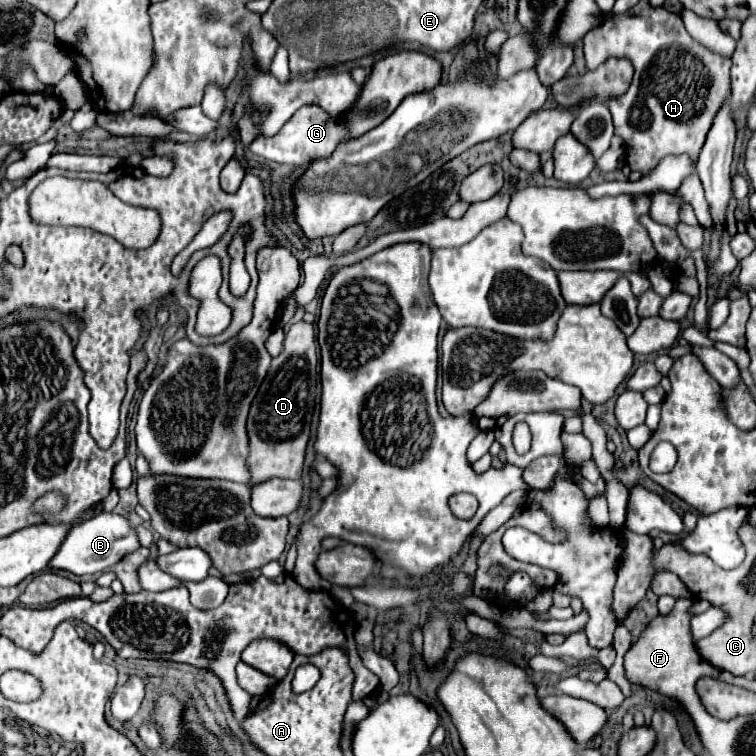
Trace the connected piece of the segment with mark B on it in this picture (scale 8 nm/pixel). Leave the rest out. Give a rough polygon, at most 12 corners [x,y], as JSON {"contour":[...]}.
{"contour":[[102,512],[66,536],[50,566],[104,572],[140,548],[136,528]]}

